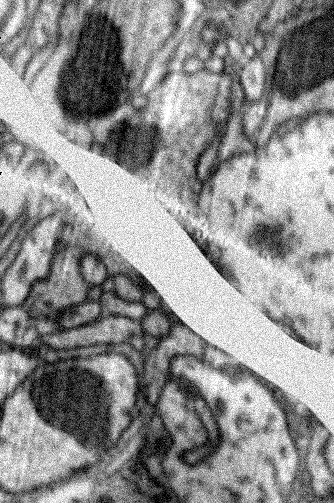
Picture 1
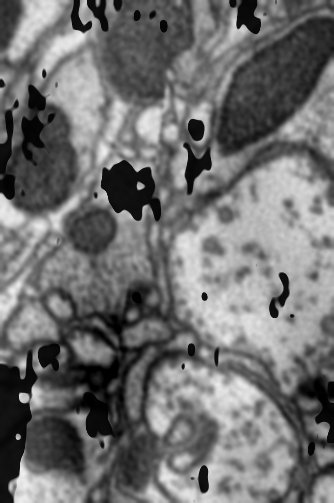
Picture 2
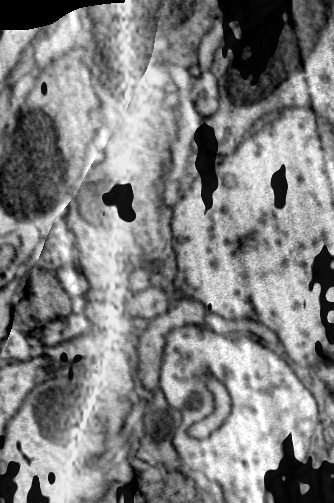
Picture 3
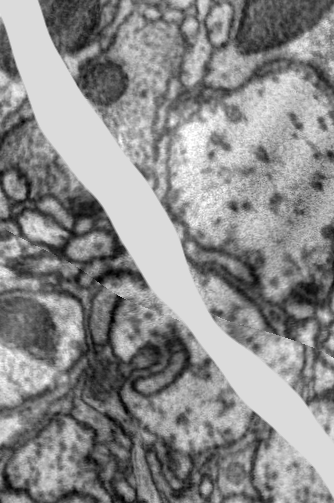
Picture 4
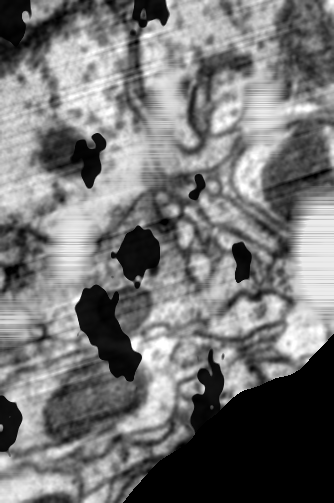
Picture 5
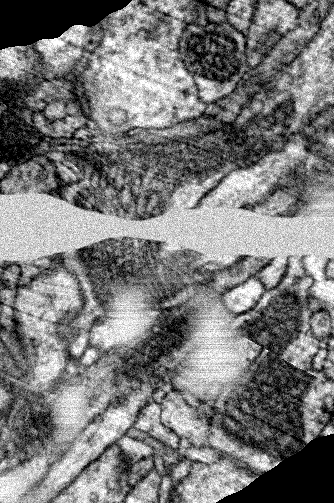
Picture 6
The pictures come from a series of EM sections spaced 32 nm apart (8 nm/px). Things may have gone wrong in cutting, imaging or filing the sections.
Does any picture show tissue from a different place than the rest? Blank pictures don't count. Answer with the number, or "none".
6

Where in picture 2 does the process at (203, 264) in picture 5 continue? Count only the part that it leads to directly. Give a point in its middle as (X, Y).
(58, 304)

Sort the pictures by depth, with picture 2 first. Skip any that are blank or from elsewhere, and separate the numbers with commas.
2, 4, 3, 1, 5

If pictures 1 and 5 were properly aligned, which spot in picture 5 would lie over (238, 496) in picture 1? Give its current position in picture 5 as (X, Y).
(225, 5)

